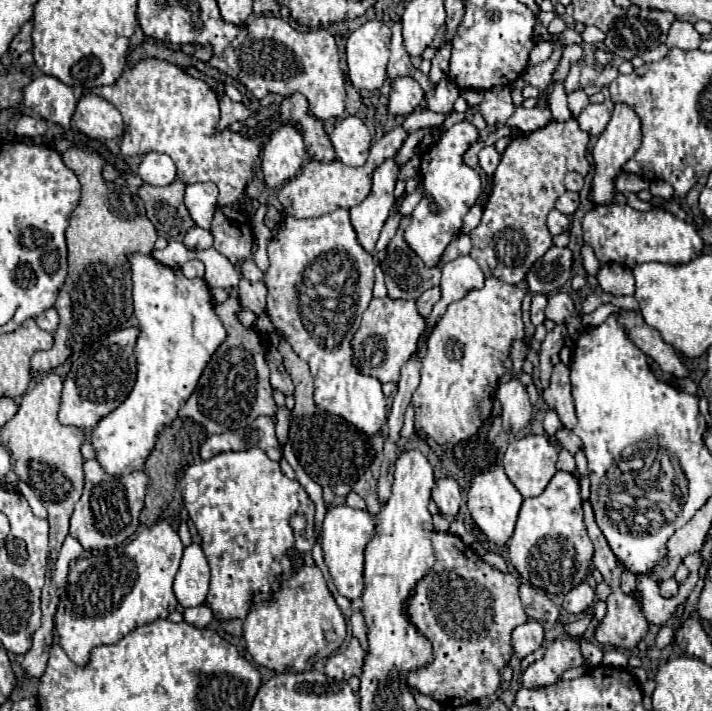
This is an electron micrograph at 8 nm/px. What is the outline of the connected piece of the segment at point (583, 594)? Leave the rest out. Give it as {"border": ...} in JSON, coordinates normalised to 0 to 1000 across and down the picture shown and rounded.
{"border":[[[819,817],[794,837],[791,857],[805,865],[816,865],[830,848],[833,848],[833,828]]]}

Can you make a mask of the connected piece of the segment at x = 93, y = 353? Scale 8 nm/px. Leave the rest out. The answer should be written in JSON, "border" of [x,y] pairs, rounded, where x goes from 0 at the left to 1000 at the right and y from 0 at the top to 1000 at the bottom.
{"border":[[[178,460],[147,474],[136,488],[117,494],[100,513],[94,533],[88,536],[88,567],[83,575],[83,592],[88,598],[105,598],[111,603],[131,603],[145,586],[162,578],[184,553],[192,527],[192,505],[187,496],[195,463]]]}

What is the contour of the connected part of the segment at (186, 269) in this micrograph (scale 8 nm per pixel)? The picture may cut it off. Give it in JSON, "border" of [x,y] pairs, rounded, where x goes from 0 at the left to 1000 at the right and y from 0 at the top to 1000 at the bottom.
{"border":[[[263,367],[263,370],[254,376],[254,381],[257,381],[257,387],[263,387],[263,390],[285,390],[288,376],[285,376],[285,370],[279,370],[279,367]]]}

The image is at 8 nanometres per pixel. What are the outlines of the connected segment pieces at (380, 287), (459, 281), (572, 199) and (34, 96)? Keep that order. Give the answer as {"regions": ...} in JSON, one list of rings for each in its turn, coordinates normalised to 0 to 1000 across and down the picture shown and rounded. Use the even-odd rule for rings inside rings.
{"regions":[[[[529,371],[527,378],[527,398],[524,404],[524,418],[542,418],[544,406],[539,399],[539,384],[532,371]]],[[[650,359],[650,361],[642,361],[631,370],[625,370],[622,373],[622,390],[619,390],[619,412],[622,415],[619,415],[617,426],[608,432],[605,443],[600,446],[600,463],[594,466],[588,485],[600,482],[608,460],[614,457],[619,443],[625,440],[628,429],[653,418],[662,406],[676,406],[678,395],[681,395],[678,381],[673,378],[673,373],[659,359]]],[[[794,269],[794,271],[791,271],[785,280],[782,280],[779,294],[791,297],[794,302],[805,302],[805,300],[808,300],[808,294],[810,294],[810,288],[813,288],[813,271]]],[[[58,105],[32,125],[32,148],[46,153],[66,170],[97,179],[97,170],[108,150],[108,139],[97,120],[86,117],[77,108]]]]}

